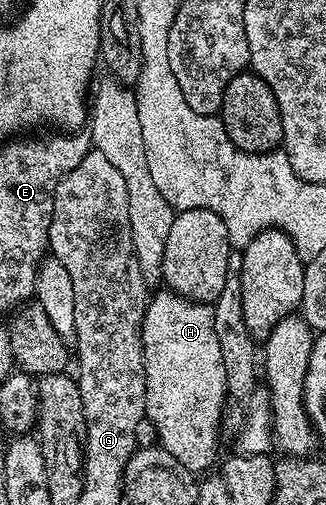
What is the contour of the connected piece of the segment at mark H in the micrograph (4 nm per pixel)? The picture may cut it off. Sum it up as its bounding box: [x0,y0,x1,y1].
[140,289,226,473]

